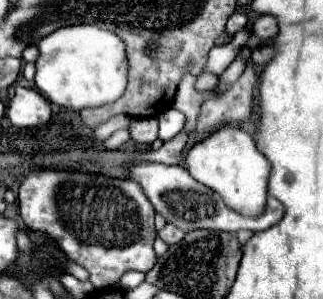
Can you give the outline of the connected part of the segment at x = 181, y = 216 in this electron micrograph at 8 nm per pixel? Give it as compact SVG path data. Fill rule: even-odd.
M139 163L131 169L129 173L131 179L137 179L137 183L141 183L145 195L149 197L149 201L153 203L155 211L159 215L165 217L167 223L173 223L175 227L179 227L181 231L195 231L195 229L209 229L209 231L229 231L235 233L239 229L249 229L249 231L265 231L267 227L273 227L281 215L283 215L283 207L277 199L273 199L271 195L267 197L265 209L261 215L255 217L247 217L241 215L239 211L227 207L223 203L223 199L211 191L209 187L201 185L199 181L195 181L189 171L181 165L161 165L161 163Z

